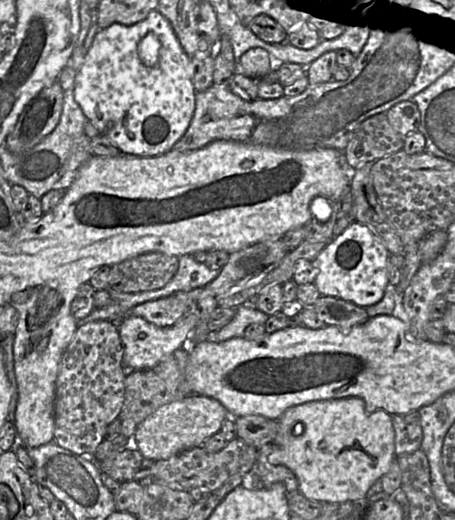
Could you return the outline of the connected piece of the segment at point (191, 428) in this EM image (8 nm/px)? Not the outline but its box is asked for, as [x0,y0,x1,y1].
[134,395,229,460]

